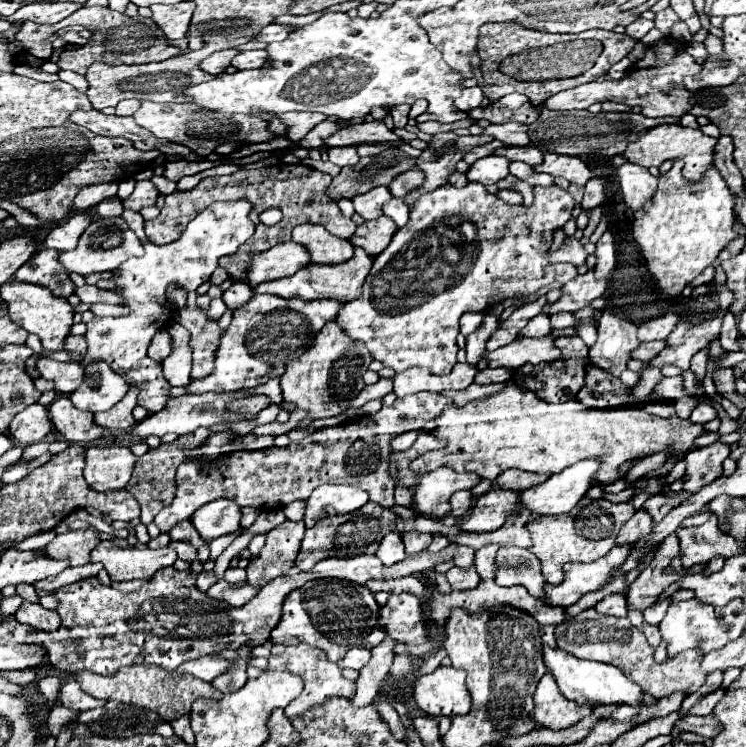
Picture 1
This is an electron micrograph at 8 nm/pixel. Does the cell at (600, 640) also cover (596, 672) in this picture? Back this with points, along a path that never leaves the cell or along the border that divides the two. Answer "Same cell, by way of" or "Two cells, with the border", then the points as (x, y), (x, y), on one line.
Two cells, with the border (557, 648), (563, 649), (569, 655), (579, 659), (608, 663), (618, 667), (633, 683), (639, 685), (644, 692)

